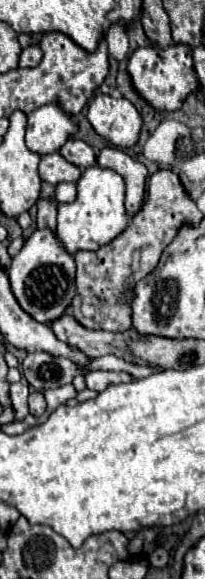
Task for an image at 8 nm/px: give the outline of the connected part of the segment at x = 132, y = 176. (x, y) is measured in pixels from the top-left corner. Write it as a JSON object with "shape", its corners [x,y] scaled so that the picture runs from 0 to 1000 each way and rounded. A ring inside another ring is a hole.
{"shape":[[[507,254],[478,268],[478,285],[566,295],[615,313],[615,364],[634,375],[663,371],[702,347],[722,292],[566,254]]]}

